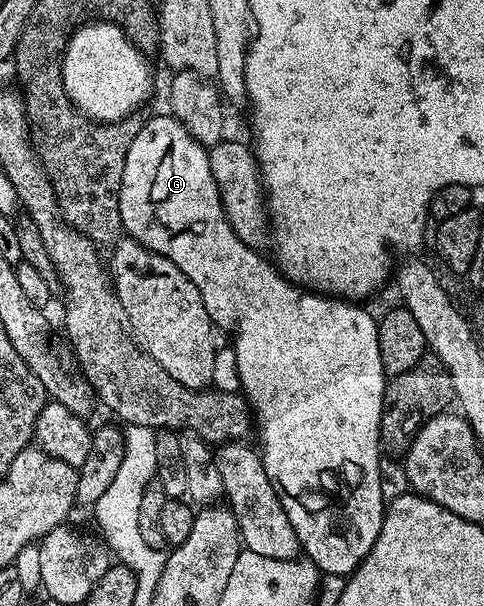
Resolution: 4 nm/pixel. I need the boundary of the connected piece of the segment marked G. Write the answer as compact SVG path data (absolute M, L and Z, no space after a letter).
M148 117L142 131L134 135L134 143L130 143L130 151L126 151L126 163L122 167L122 183L120 184L120 218L124 224L123 232L131 240L145 245L150 251L170 259L198 287L198 295L202 295L202 303L206 303L206 311L210 315L213 326L217 330L225 329L232 333L233 341L230 348L236 353L237 373L243 396L248 398L249 406L254 414L254 423L260 429L260 445L258 452L266 467L266 475L270 475L270 483L274 483L274 491L286 511L286 519L290 519L290 527L294 527L294 535L300 541L303 556L315 565L321 574L333 573L347 578L370 555L370 547L378 539L382 531L382 519L386 508L384 485L380 482L380 424L384 414L384 386L386 374L382 367L382 351L378 347L378 321L371 317L366 310L360 309L359 304L337 299L331 295L321 295L309 291L299 285L292 284L271 260L263 261L257 250L251 249L234 231L234 227L224 216L224 204L218 191L218 183L214 183L214 175L210 175L208 149L200 145L178 123L175 117Z

